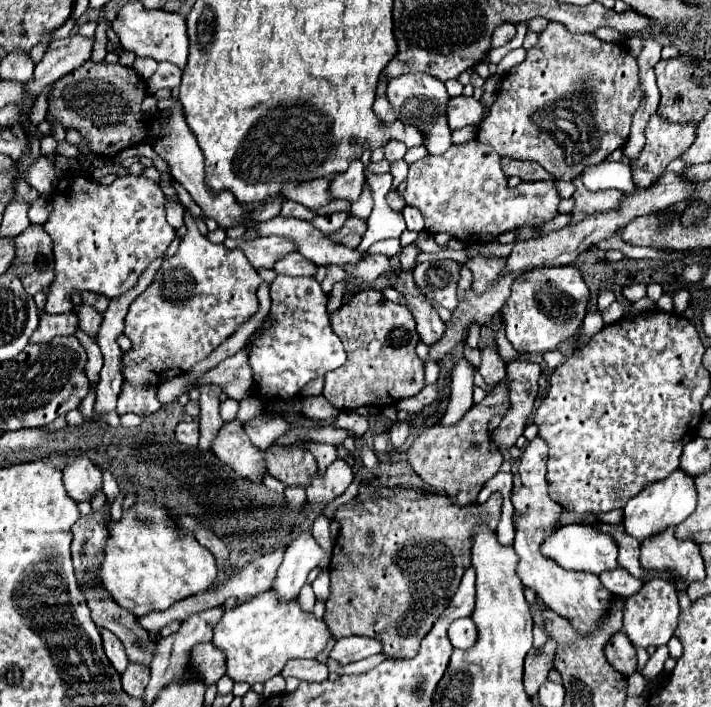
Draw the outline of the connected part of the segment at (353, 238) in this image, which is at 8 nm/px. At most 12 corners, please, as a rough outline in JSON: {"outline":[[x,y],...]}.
{"outline":[[347,216],[339,232],[327,234],[331,242],[357,248],[367,222]]}

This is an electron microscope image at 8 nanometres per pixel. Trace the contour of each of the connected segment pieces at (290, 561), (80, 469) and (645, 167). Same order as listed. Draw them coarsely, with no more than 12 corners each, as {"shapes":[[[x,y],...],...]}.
{"shapes":[[[309,532],[287,544],[273,590],[297,598],[309,572],[329,556]],[[69,454],[61,472],[75,502],[101,488],[101,470],[85,454]],[[655,114],[633,166],[633,182],[649,186],[691,146],[695,128]]]}

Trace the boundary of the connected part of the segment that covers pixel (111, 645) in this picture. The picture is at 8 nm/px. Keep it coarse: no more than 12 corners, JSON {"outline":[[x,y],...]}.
{"outline":[[101,630],[103,648],[115,670],[127,668],[123,644],[109,630]]}

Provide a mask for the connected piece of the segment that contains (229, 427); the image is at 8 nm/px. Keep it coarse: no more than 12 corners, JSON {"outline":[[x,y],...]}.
{"outline":[[241,420],[223,424],[211,444],[239,476],[261,482],[265,452]]}

